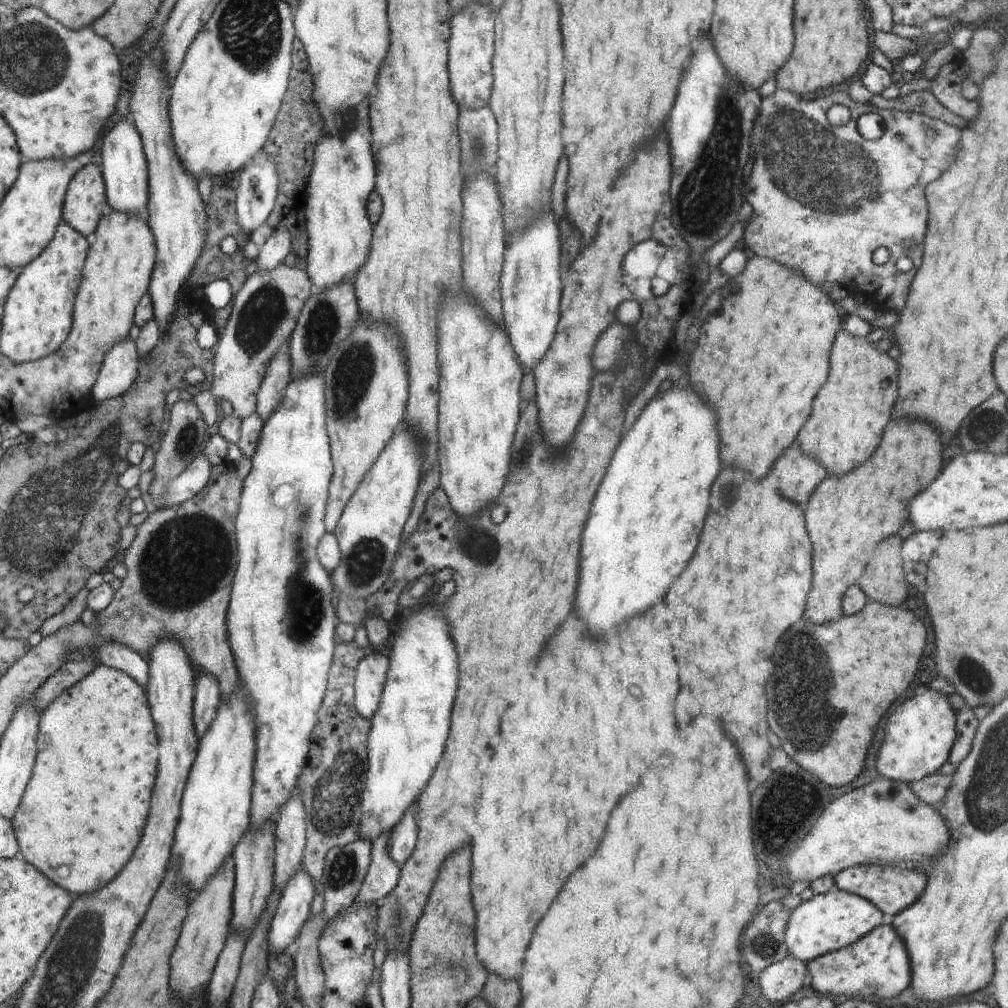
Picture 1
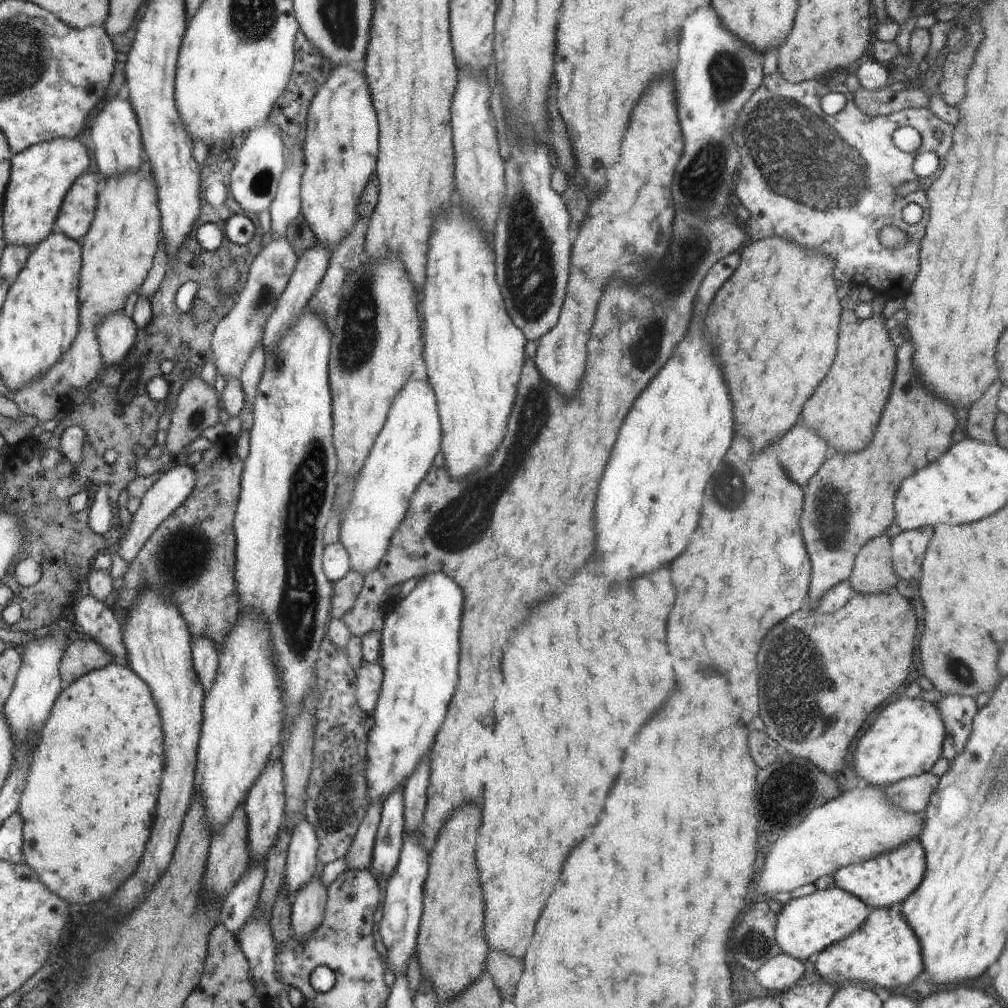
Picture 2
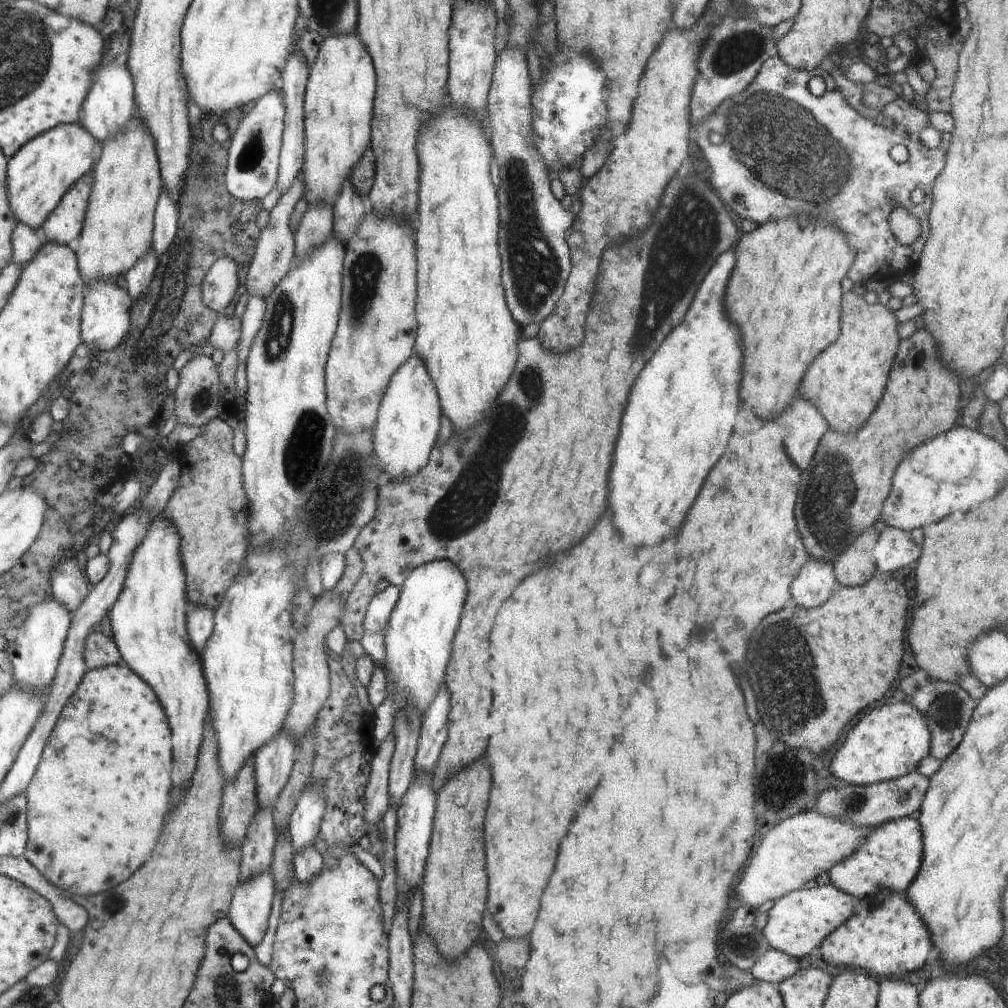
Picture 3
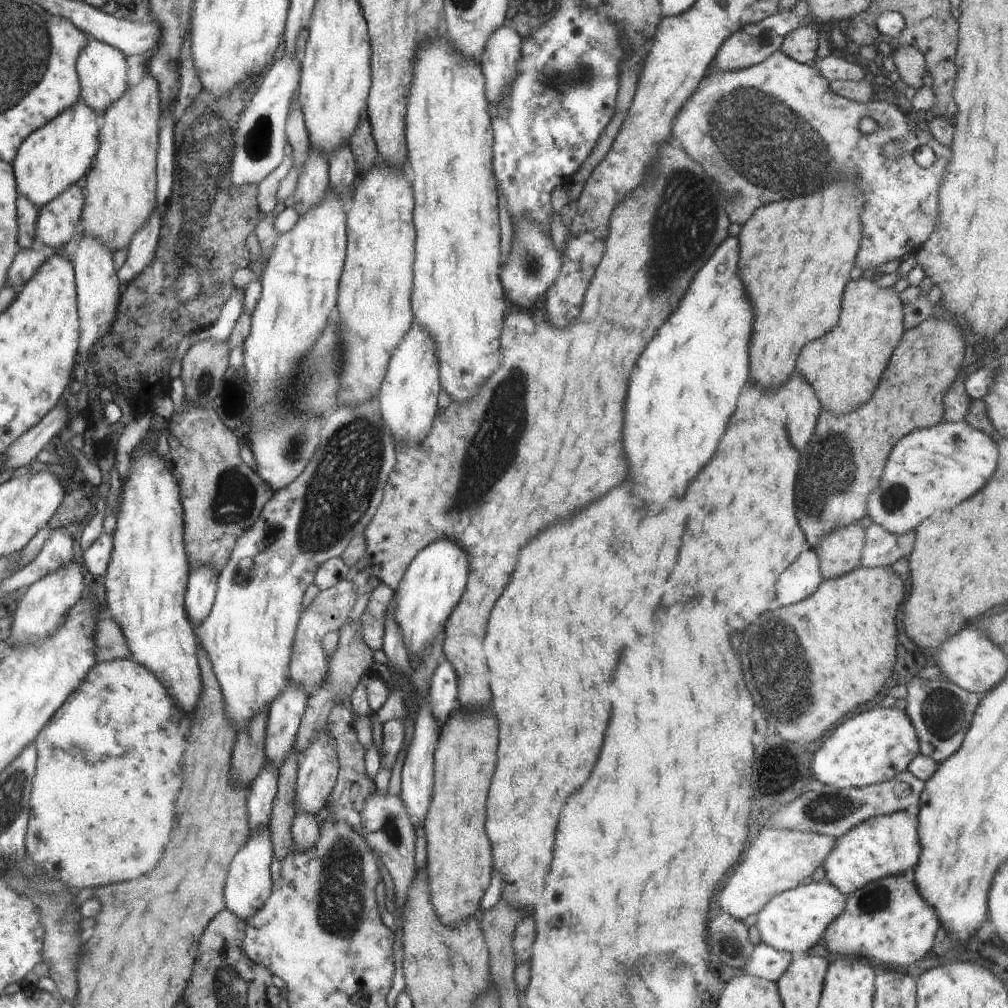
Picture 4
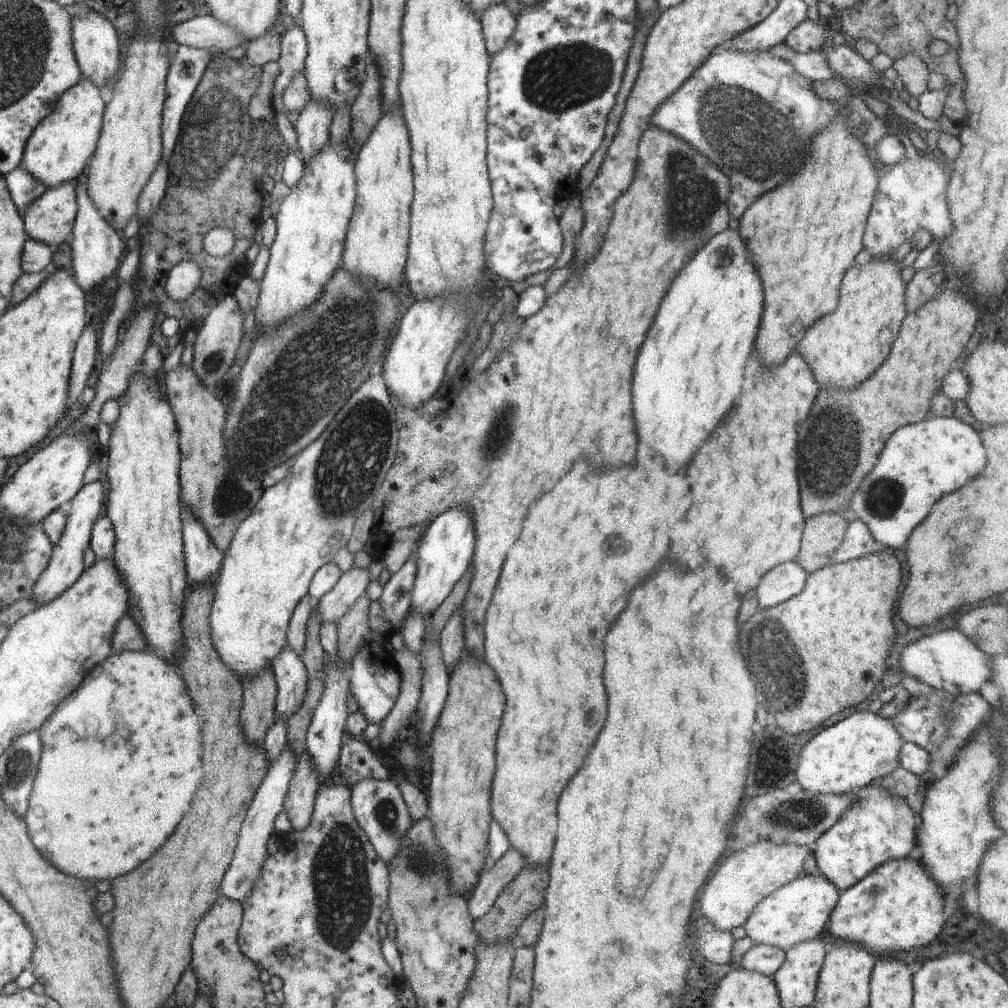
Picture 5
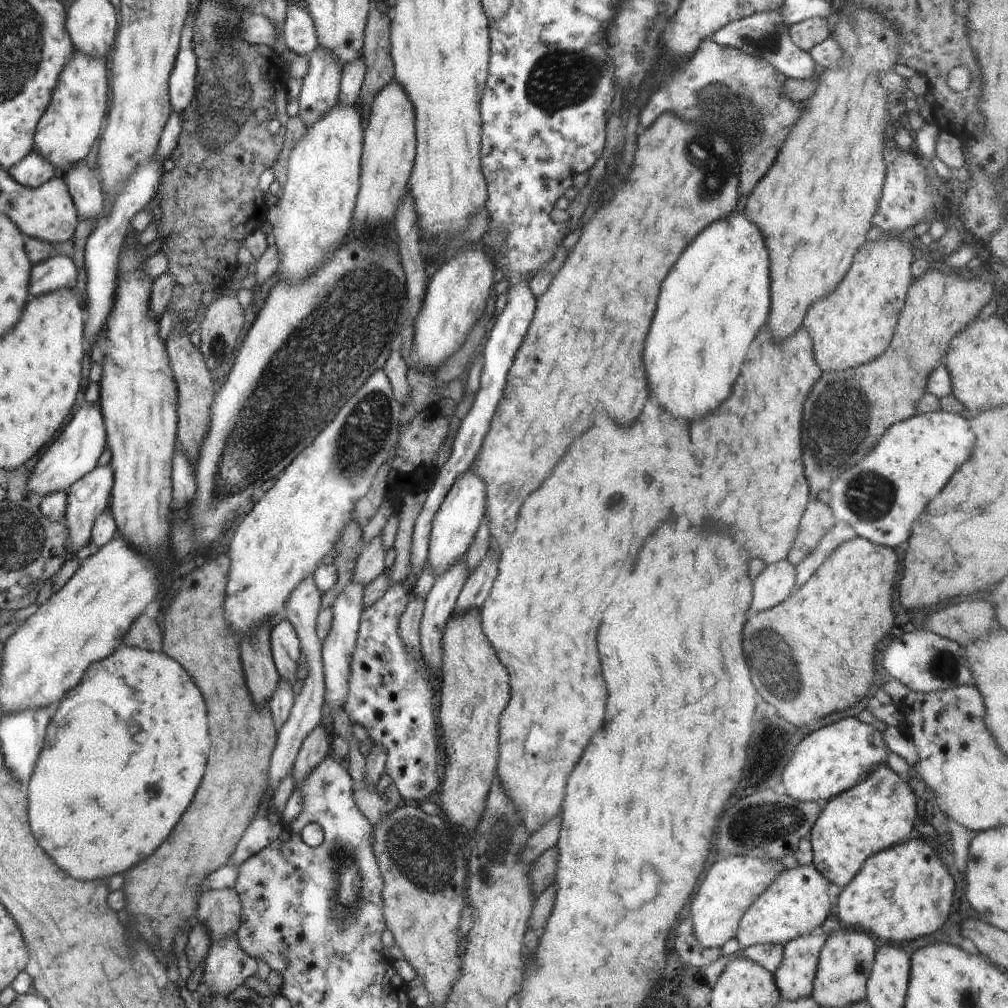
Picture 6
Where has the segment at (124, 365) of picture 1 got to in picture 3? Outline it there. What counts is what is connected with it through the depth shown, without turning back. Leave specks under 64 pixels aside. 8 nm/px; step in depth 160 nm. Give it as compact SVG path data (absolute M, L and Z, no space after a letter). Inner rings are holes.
M114 280L104 281L103 283L96 283L91 287L83 290L83 312L82 312L82 341L87 347L92 347L93 351L97 353L104 353L112 351L124 342L131 327L131 307L134 304L129 292L126 289L119 287Z

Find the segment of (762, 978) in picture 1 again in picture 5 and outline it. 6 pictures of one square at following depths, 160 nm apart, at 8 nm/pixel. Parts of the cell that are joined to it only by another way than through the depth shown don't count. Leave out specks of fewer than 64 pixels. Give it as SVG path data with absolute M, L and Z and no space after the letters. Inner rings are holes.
M754 943L741 956L739 963L743 969L772 977L782 966L784 959L785 952L781 948L774 945L765 945L764 943Z

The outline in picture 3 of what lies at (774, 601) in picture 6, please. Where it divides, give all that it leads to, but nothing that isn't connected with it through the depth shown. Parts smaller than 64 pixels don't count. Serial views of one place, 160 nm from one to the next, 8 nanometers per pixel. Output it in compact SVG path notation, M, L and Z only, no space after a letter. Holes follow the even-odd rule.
M812 559L802 568L798 578L794 578L790 590L798 606L815 609L822 606L841 586L832 563Z

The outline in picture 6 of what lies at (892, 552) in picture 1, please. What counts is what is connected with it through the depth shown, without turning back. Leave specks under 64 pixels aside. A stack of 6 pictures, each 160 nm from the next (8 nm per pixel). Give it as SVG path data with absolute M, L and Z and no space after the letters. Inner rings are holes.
M817 498L811 499L804 516L800 519L800 528L796 542L788 554L793 565L800 564L822 540L822 537L837 523L832 509Z

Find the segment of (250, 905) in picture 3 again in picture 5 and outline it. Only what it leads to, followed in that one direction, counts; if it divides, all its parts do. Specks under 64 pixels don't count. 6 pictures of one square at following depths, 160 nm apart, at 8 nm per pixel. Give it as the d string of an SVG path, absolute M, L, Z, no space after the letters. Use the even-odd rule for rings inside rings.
M287 744L279 757L269 766L267 776L264 778L263 784L259 786L259 790L247 810L246 820L244 820L242 828L239 830L238 846L235 849L234 858L222 880L222 896L242 904L245 898L250 896L250 893L254 890L256 882L259 881L264 861L267 859L268 852L272 849L272 842L276 833L274 820L283 811L283 804L295 766L295 757Z

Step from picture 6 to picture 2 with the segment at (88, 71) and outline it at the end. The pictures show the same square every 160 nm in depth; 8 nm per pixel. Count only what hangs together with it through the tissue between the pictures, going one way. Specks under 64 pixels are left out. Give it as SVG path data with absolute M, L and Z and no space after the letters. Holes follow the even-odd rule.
M54 138L30 146L12 158L12 186L8 188L8 210L3 210L3 228L8 230L7 244L32 249L48 238L66 192L88 170L88 154L80 138Z

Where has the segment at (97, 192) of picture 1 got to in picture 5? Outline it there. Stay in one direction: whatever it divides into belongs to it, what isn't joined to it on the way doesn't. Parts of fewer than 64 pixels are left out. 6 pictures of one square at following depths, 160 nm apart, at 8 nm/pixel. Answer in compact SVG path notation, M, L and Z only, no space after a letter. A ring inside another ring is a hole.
M70 182L46 189L22 213L28 236L48 246L58 246L68 238L75 224L74 216L78 216L78 204Z

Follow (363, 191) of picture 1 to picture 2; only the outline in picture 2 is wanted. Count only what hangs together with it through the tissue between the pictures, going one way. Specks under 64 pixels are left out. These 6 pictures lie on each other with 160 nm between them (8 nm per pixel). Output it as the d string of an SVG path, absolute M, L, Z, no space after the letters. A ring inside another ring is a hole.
M340 66L326 76L326 82L316 90L308 110L308 126L304 140L305 163L301 188L301 213L318 239L334 250L354 228L359 216L356 204L360 192L376 170L378 148L378 118L368 80L350 66Z

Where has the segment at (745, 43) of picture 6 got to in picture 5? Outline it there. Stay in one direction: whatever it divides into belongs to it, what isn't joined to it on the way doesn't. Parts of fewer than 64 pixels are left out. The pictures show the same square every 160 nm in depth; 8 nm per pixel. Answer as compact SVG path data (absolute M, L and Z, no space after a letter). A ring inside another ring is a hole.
M785 43L774 45L770 52L787 60L802 75L811 80L822 82L833 79L837 72L830 68L826 57L820 51L813 53L797 53L788 47Z

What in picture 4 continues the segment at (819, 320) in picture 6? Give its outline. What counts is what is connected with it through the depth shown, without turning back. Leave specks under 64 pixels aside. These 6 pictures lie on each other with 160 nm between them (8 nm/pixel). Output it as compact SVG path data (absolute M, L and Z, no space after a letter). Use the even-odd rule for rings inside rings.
M871 274L860 277L860 280L850 279L844 290L842 314L838 326L830 334L806 344L798 356L798 364L796 364L798 372L813 386L821 402L821 408L832 410L834 414L852 412L872 398L872 392L876 390L882 372L888 366L888 360L905 331L903 304L899 294L894 292L893 288L878 287L875 279L876 277Z

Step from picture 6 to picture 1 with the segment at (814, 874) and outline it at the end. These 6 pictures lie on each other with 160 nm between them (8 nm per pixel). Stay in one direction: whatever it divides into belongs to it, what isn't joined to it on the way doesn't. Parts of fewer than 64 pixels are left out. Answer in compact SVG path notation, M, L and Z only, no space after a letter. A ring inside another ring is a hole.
M837 888L826 894L814 895L792 910L785 930L785 945L790 954L807 963L826 953L850 946L887 920L883 912L869 900Z

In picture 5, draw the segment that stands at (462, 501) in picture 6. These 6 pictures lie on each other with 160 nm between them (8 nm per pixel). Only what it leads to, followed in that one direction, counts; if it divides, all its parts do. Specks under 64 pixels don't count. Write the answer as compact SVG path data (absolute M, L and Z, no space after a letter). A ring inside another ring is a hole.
M453 507L437 516L424 531L416 553L416 576L411 590L411 612L419 612L424 618L431 614L448 598L456 583L466 574L475 549L474 522L467 507Z

